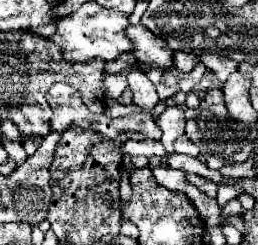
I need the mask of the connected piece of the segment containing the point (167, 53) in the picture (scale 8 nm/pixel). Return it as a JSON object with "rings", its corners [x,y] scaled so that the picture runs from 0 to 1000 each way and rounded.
{"rings":[[[554,98],[531,106],[500,106],[484,122],[484,139],[500,147],[500,163],[516,163],[516,229],[554,253],[554,261],[609,261],[616,278],[647,278],[663,261],[663,204],[655,188],[601,147],[578,114],[562,114]]]}

